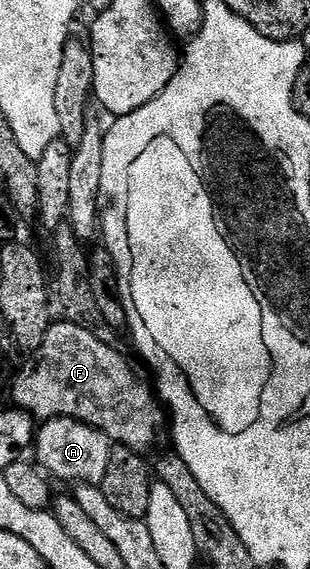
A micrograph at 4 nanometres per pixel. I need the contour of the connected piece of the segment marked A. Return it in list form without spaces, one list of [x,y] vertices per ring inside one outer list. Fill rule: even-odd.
[[[56,416],[53,420],[44,421],[35,432],[36,463],[50,477],[58,476],[61,480],[73,480],[77,484],[100,485],[107,474],[110,447],[111,441],[101,429],[69,416]]]

